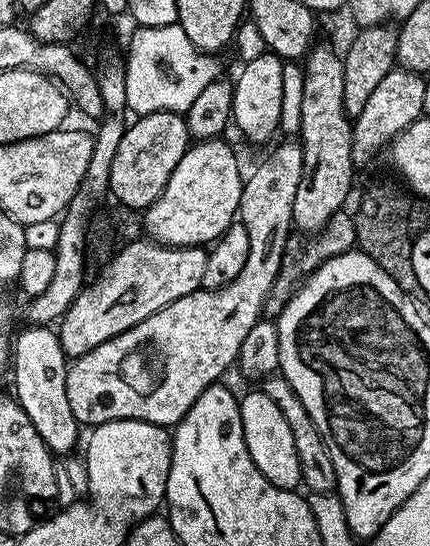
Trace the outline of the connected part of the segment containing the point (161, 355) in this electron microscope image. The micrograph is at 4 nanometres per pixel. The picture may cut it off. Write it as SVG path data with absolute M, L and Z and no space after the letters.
M297 140L286 141L283 145L275 144L270 154L263 159L258 165L258 170L254 174L245 178L242 187L242 198L240 199L240 207L238 208L238 217L240 223L244 227L248 227L248 235L250 236L250 250L248 251L248 263L244 263L244 268L240 271L240 275L236 275L236 279L232 279L232 283L228 283L219 289L197 289L192 291L192 295L184 295L184 299L176 299L176 303L168 303L168 307L164 307L160 311L156 311L156 315L148 315L148 319L144 319L144 323L136 323L136 327L132 327L128 331L124 331L120 335L116 335L112 339L108 339L104 343L100 343L92 351L88 351L84 355L73 358L69 362L66 371L66 394L68 395L68 404L72 406L72 415L76 415L79 426L93 427L103 425L109 421L123 421L124 419L136 419L137 421L147 421L153 425L164 425L173 427L179 421L184 419L186 412L192 407L192 403L196 403L196 399L200 399L200 395L209 385L215 384L219 380L218 377L225 371L229 365L233 366L238 359L240 347L244 347L244 338L248 335L248 331L252 331L252 327L256 327L256 323L263 320L262 308L264 301L268 299L268 291L272 291L272 283L276 279L276 275L280 271L280 263L284 259L284 251L286 243L292 236L292 202L296 200L296 191L300 187L300 175L304 171L304 155L302 154L302 146Z

